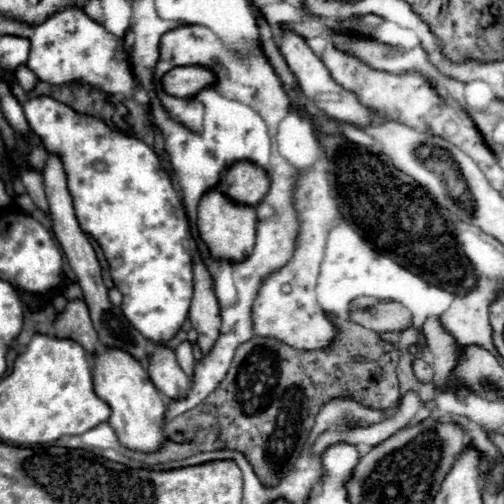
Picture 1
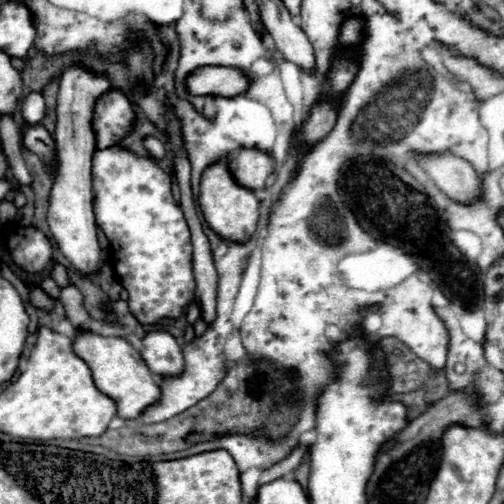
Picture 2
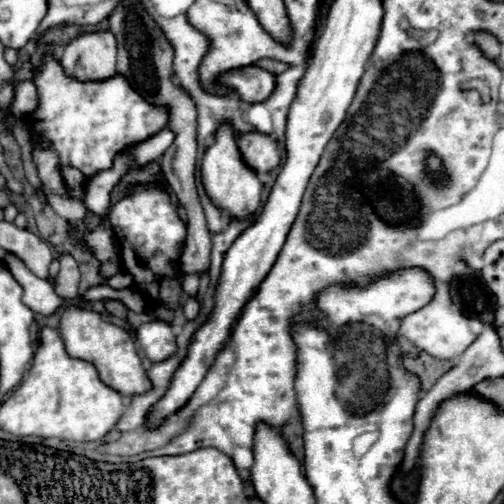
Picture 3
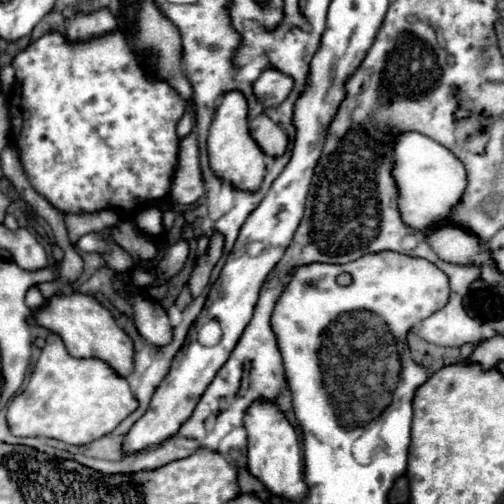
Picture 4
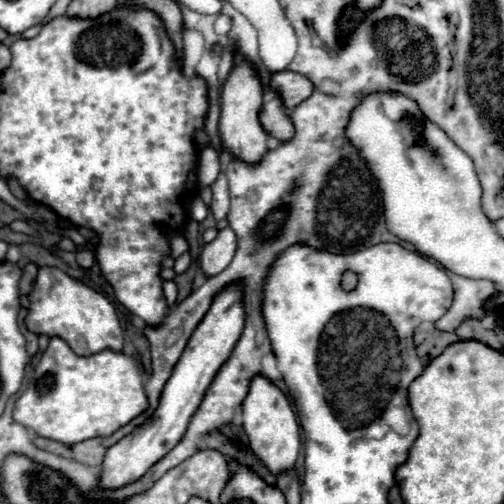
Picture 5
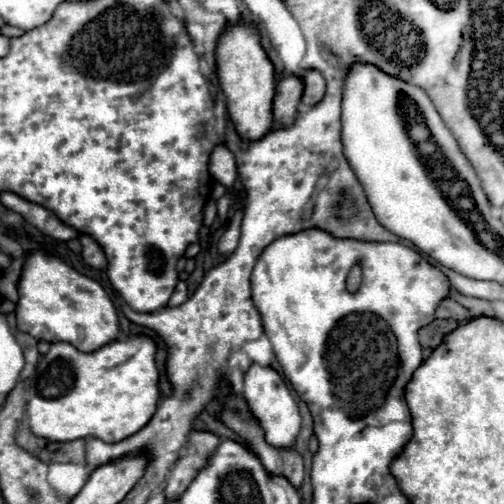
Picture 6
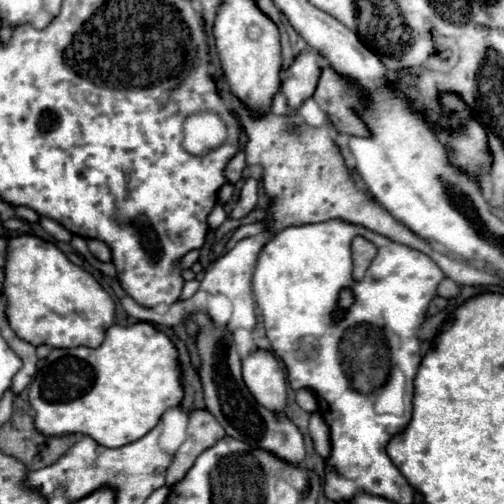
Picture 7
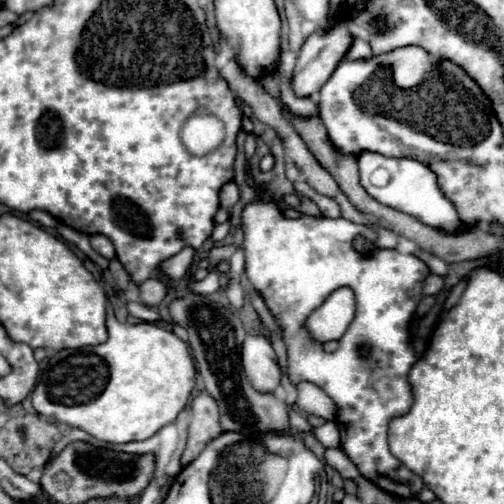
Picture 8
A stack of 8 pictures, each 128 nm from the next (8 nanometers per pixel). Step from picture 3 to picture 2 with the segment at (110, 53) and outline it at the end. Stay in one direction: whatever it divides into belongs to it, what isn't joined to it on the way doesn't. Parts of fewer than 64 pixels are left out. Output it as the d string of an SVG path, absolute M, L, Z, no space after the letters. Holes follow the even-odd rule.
M72 64L62 72L60 92L58 92L58 122L56 122L56 148L58 148L58 170L50 196L48 224L50 232L62 250L62 254L84 274L92 272L100 264L98 246L98 226L92 210L92 154L96 150L96 140L92 132L92 110L96 98L110 90L108 76L98 76L86 68Z

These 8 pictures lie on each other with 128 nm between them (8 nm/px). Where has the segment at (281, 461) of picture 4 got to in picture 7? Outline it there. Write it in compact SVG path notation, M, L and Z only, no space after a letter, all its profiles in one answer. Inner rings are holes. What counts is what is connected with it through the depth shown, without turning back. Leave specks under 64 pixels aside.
M258 348L250 352L242 360L242 376L258 404L286 414L286 374L270 350Z

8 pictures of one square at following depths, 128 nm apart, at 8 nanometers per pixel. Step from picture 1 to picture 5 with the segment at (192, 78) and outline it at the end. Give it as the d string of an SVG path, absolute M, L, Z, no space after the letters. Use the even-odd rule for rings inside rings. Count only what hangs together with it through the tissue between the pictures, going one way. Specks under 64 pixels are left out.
M290 70L276 72L272 76L272 86L280 92L288 112L292 112L292 108L296 108L314 92L314 84L304 74L290 72Z

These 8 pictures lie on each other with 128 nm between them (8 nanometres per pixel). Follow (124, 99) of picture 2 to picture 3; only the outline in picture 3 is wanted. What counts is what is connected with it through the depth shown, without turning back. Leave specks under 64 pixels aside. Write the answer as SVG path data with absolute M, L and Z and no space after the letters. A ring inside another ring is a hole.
M44 54L40 70L34 74L32 82L34 82L36 90L38 90L38 106L24 120L28 122L28 130L32 134L34 164L36 164L38 178L42 180L44 188L58 194L58 196L64 196L64 198L70 198L68 186L66 186L64 176L62 176L64 166L78 168L84 174L84 178L90 180L96 172L112 168L116 154L120 154L126 148L138 146L140 142L156 136L168 124L168 108L166 106L154 106L154 104L146 102L130 86L130 82L122 74L116 74L116 76L106 78L106 80L82 82L78 78L68 76L64 72L60 60L56 60L52 54Z

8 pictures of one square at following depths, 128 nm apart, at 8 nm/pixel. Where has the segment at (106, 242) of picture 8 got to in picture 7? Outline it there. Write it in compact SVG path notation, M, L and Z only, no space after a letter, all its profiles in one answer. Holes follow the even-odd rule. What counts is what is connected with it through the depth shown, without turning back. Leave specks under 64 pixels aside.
M95 238L87 239L88 248L90 248L90 252L98 258L98 260L102 260L102 262L110 262L112 260L112 254L110 254L110 248L102 242L102 240L98 240Z

